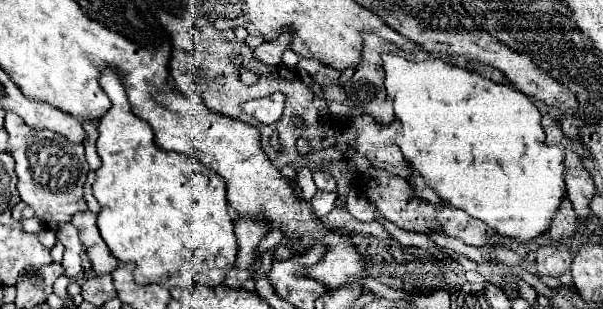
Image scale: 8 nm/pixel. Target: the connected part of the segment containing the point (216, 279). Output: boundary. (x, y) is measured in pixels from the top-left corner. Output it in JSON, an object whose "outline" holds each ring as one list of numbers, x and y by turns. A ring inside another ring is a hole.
{"outline":[[105,67,105,69,101,69,101,79,99,79,99,81,101,81,101,87,105,89,105,93,109,95,109,99,111,99,111,103,113,103,113,105,111,105,111,109,109,109,109,111,107,111,107,113,105,113,105,115,103,115,101,119,99,119,99,139,97,139,97,153,99,153,99,157,101,157,101,163,103,163,103,165,101,165,99,169,97,169,97,181,95,181,93,185,94,196,101,206,101,212,97,218,97,226,98,229,100,230,99,232,101,234,101,237,103,237,103,241,105,241,105,243,111,250,112,254,117,259,119,259,119,261,127,261,127,263,135,263,135,283,137,283,137,285,149,285,149,283,157,283,157,285,165,285,167,289,173,289,173,287,181,287,181,289,191,289,193,285,209,285,209,287,213,287,213,285,221,285,221,283,225,281,225,277,227,277,227,273,229,273,229,271,233,269,233,265,235,265,235,259,237,259,237,239,235,239,235,233,233,233,233,219,229,217,229,211,227,211,227,199,225,199,225,179,221,181,221,179,219,179,219,175,217,175,215,171,209,171,209,169,207,169,205,165,197,165,197,161,195,161,193,157,189,157,189,155,185,155,185,153,165,153,165,151,161,151,161,149,159,149,159,147,157,147,157,145,155,145,154,143,154,135,150,125,147,124,147,122,140,120,137,116,134,116,134,114,131,113,131,107,129,107,129,101,127,101,127,95,125,95,125,89,123,89,123,83,121,83,121,79,117,77,117,73,115,73,115,71,111,71,109,67],[165,169,175,169,175,173,185,173,185,201,183,201,183,203,177,203,179,207,175,205,175,193,173,193,173,197,171,197,171,201,167,201,167,199,169,199,169,193,165,193]]}

